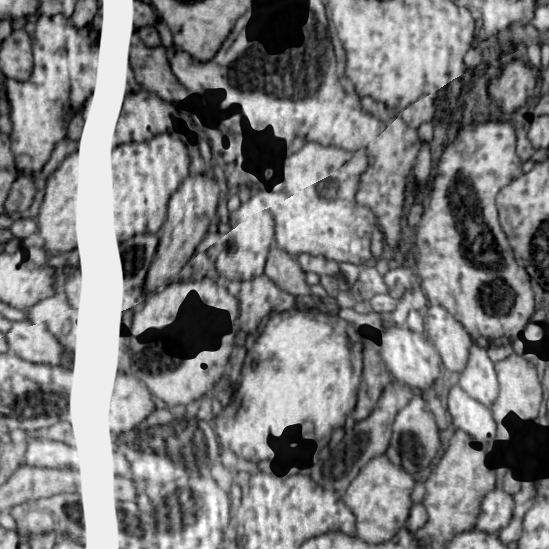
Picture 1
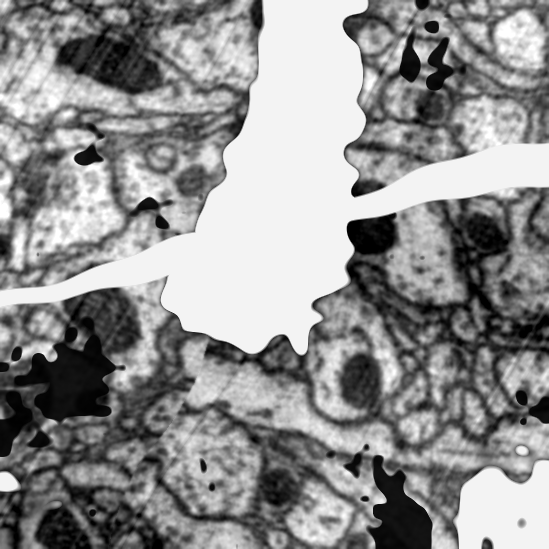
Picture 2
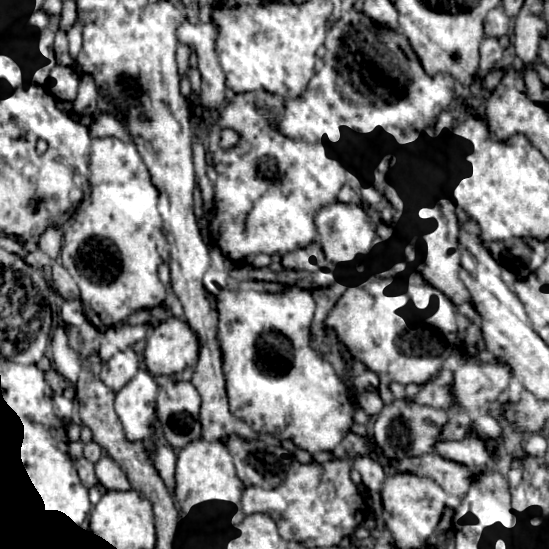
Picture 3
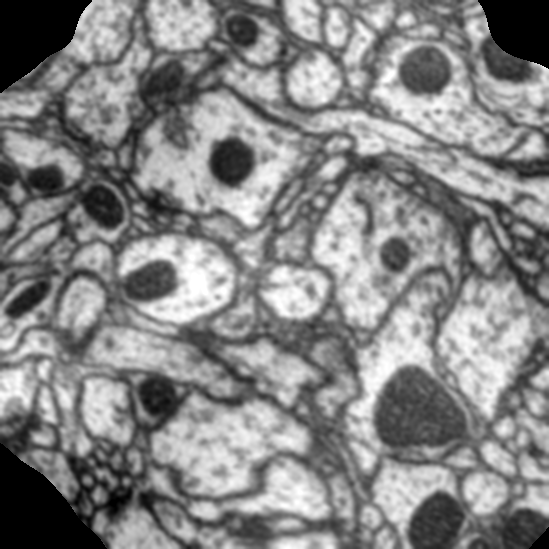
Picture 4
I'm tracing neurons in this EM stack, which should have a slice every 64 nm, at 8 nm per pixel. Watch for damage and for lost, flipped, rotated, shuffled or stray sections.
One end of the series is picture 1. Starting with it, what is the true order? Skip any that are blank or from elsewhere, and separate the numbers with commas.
1, 4, 3, 2

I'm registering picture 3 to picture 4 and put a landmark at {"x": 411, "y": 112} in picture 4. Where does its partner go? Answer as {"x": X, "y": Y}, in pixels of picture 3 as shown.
{"x": 146, "y": 244}

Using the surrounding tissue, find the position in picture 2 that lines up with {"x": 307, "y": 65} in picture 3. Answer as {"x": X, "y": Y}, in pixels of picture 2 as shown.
{"x": 89, "y": 234}

